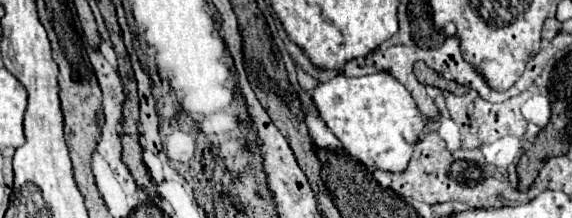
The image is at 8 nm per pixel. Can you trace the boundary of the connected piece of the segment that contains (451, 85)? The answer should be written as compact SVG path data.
M418 61L418 63L414 65L414 73L416 73L418 81L424 83L424 85L432 85L432 87L438 87L438 89L444 89L444 91L452 91L452 93L464 93L464 91L466 91L466 89L460 87L458 83L446 81L442 75L438 75L436 71L432 71L424 61Z

